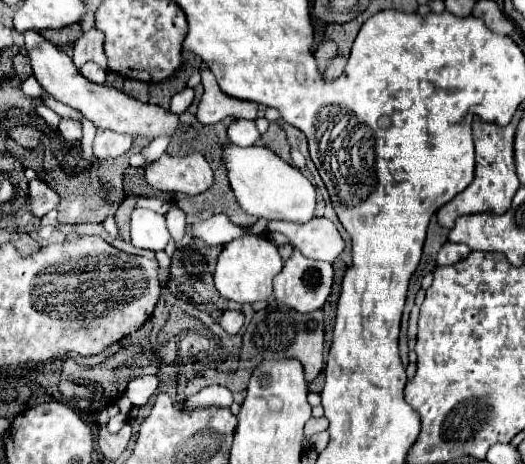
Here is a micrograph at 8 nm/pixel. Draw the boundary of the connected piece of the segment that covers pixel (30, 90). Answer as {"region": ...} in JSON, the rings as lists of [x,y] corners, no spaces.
{"region":[[[34,75],[27,78],[22,84],[22,91],[26,96],[40,97],[43,88],[37,82]]]}

